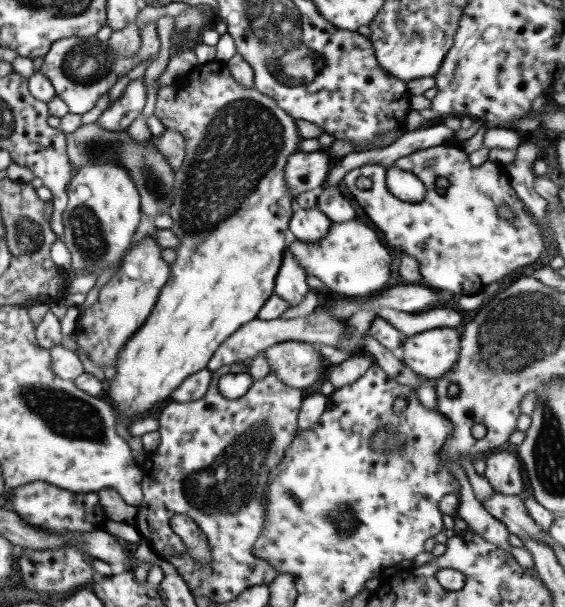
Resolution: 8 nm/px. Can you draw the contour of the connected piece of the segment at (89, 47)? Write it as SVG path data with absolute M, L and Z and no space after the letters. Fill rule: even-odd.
M156 22L142 29L141 47L134 56L130 57L120 57L115 50L110 48L110 44L100 41L96 35L88 38L72 36L52 44L50 50L43 56L39 71L48 77L55 88L57 97L68 105L69 112L82 115L94 108L98 97L106 94L116 84L119 76L126 75L130 69L144 61L152 62L159 50L160 41L156 32Z

